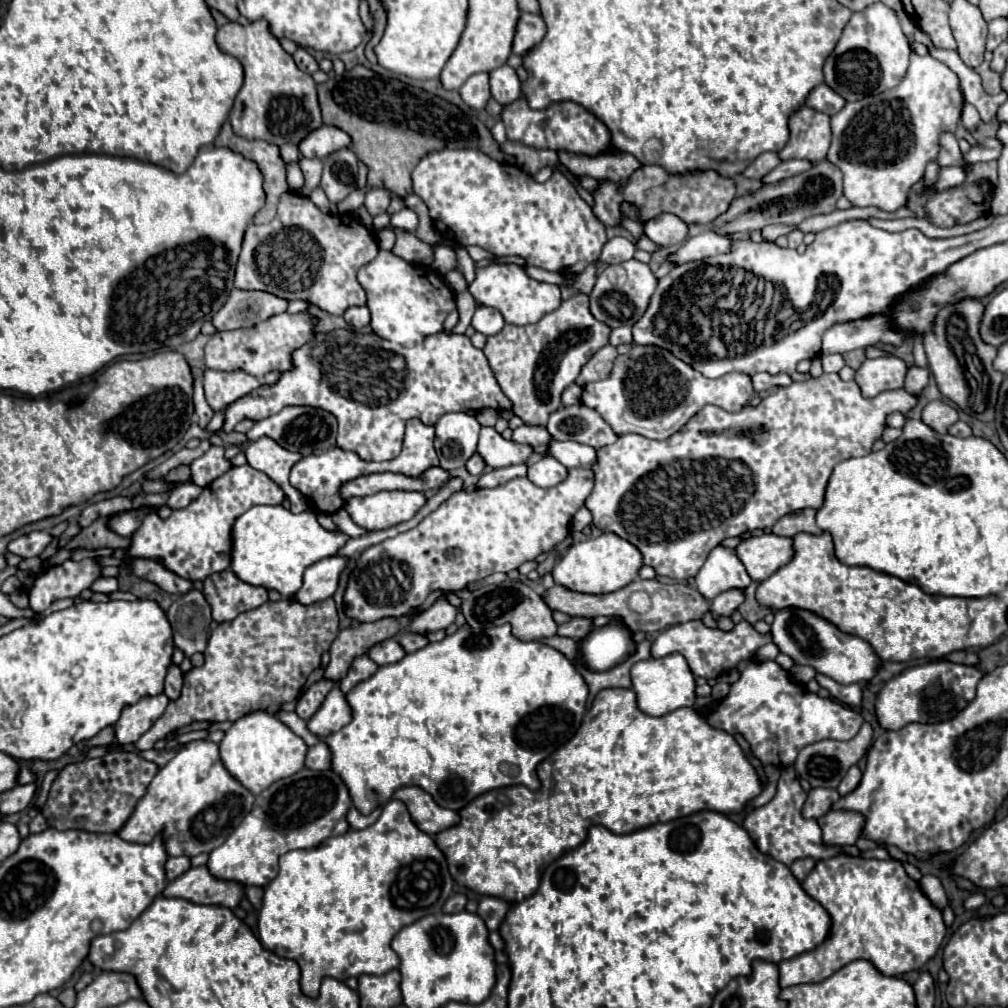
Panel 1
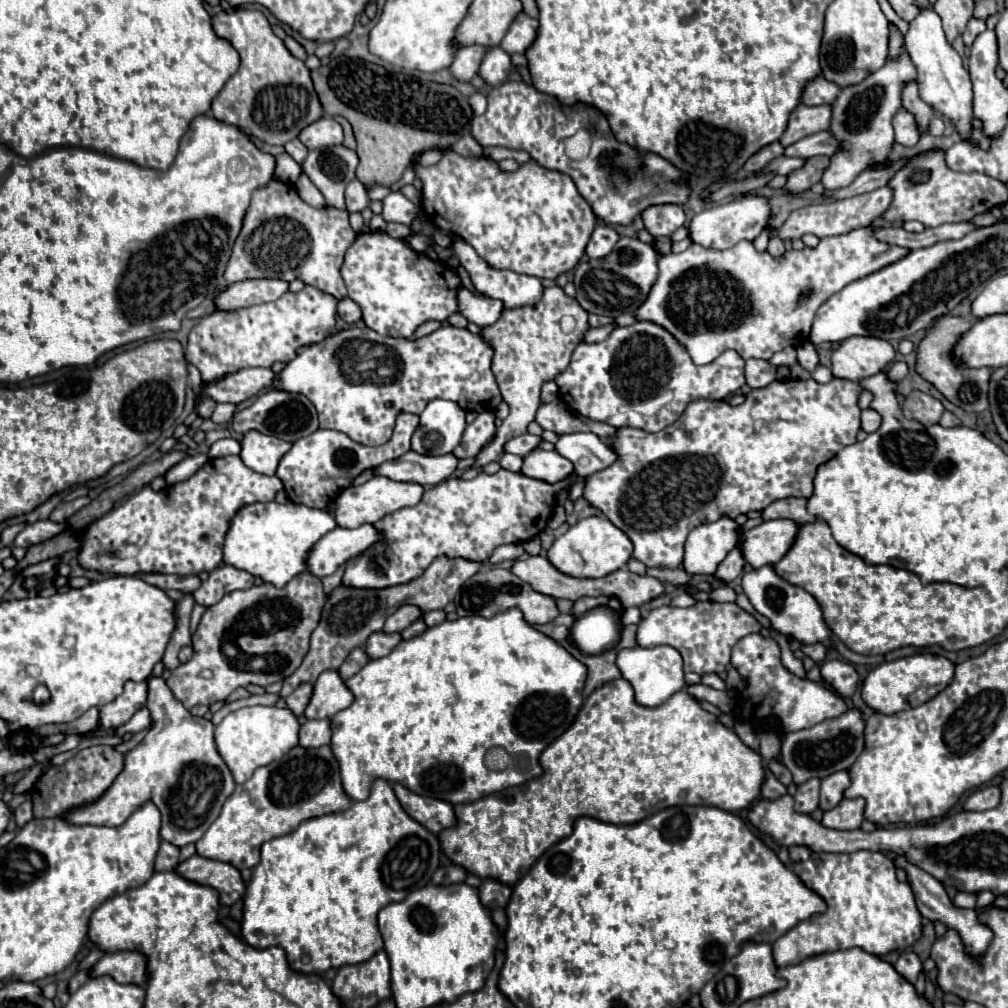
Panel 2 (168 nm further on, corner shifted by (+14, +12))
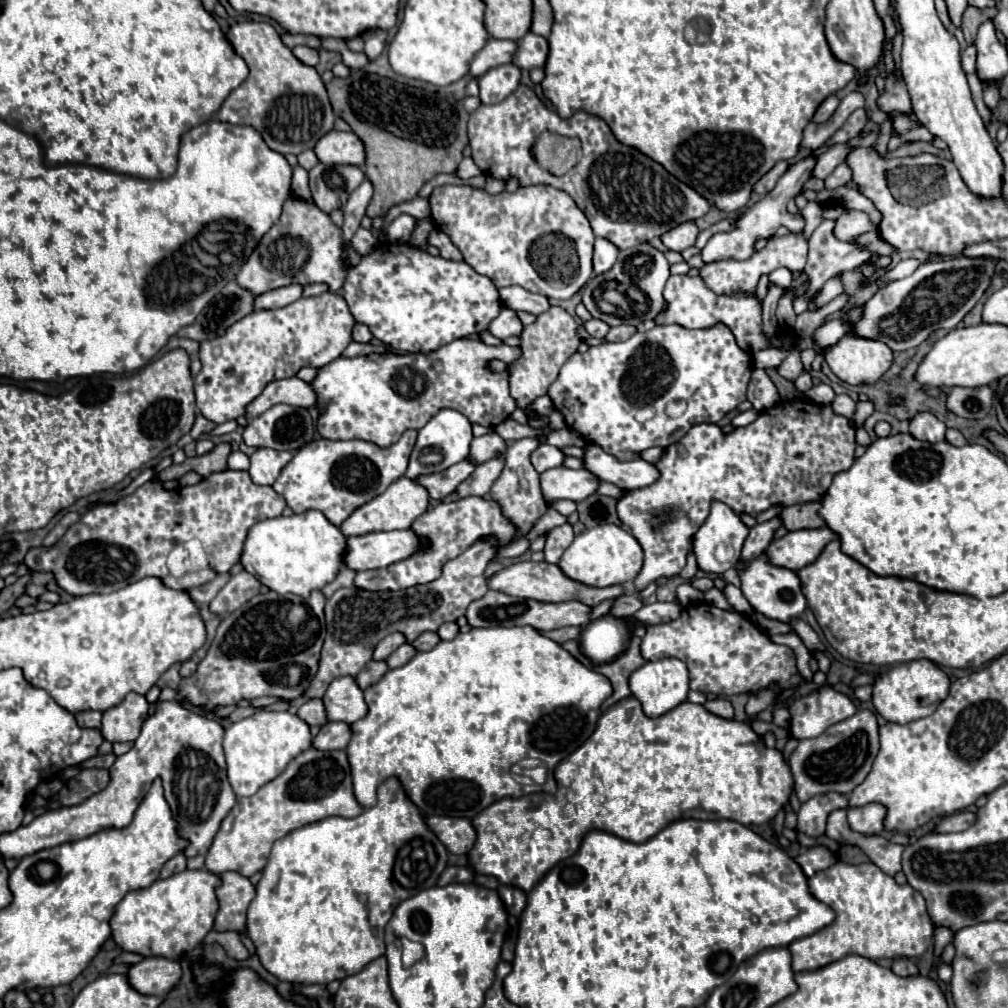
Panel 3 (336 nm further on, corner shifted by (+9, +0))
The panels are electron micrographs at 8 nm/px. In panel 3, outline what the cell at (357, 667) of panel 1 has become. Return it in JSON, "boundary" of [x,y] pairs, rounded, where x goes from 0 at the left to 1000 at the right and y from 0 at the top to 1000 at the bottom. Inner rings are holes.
{"boundary":[[[367,655],[367,657],[365,657],[365,659],[351,671],[351,675],[353,675],[353,679],[355,679],[359,685],[363,685],[367,679],[375,677],[375,675],[383,669],[383,665],[385,665],[383,657]]]}

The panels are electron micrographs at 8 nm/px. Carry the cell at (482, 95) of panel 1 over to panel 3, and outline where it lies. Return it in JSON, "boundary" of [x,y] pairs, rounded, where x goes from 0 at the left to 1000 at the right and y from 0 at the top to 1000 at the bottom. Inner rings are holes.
{"boundary":[[[486,38],[484,44],[470,56],[464,73],[470,75],[470,77],[476,77],[476,75],[482,73],[486,67],[496,65],[496,63],[504,63],[504,62],[508,60],[510,50],[512,50],[512,42]]]}

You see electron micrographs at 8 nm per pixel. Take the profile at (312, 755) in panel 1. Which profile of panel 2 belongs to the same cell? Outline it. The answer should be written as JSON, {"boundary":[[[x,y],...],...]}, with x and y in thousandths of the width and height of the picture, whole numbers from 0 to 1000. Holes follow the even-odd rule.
{"boundary":[[[305,714],[297,726],[297,740],[322,740],[328,736],[328,716],[322,714]]]}

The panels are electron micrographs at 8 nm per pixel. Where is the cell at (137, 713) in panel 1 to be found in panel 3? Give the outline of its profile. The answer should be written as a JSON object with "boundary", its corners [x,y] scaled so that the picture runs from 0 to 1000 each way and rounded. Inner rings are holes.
{"boundary":[[[129,687],[121,698],[109,702],[101,710],[101,730],[107,736],[127,736],[137,732],[141,716],[147,712],[149,698],[143,690]]]}

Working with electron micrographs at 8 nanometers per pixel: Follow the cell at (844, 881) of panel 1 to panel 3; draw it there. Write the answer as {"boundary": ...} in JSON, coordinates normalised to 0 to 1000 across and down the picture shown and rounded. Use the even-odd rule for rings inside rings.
{"boundary":[[[831,853],[823,861],[802,871],[804,885],[829,905],[829,913],[819,921],[788,933],[782,942],[786,946],[786,962],[810,962],[837,948],[851,946],[861,952],[873,950],[909,950],[919,944],[925,935],[927,915],[921,909],[917,889],[905,879],[891,879],[885,869],[877,867],[869,857],[839,857]]]}

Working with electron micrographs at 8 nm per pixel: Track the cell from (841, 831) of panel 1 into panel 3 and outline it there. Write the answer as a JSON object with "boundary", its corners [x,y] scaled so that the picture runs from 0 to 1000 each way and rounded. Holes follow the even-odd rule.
{"boundary":[[[859,798],[853,802],[843,802],[841,817],[847,825],[853,825],[857,829],[873,827],[877,823],[877,819],[875,819],[877,808],[879,808],[879,802],[875,798]]]}

